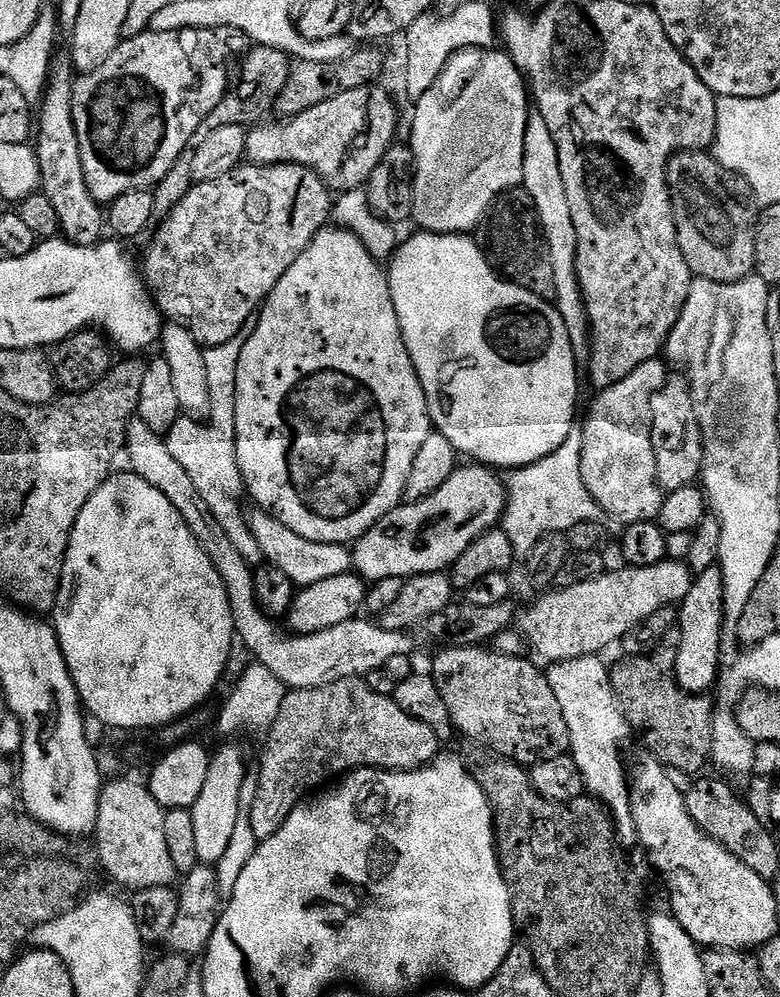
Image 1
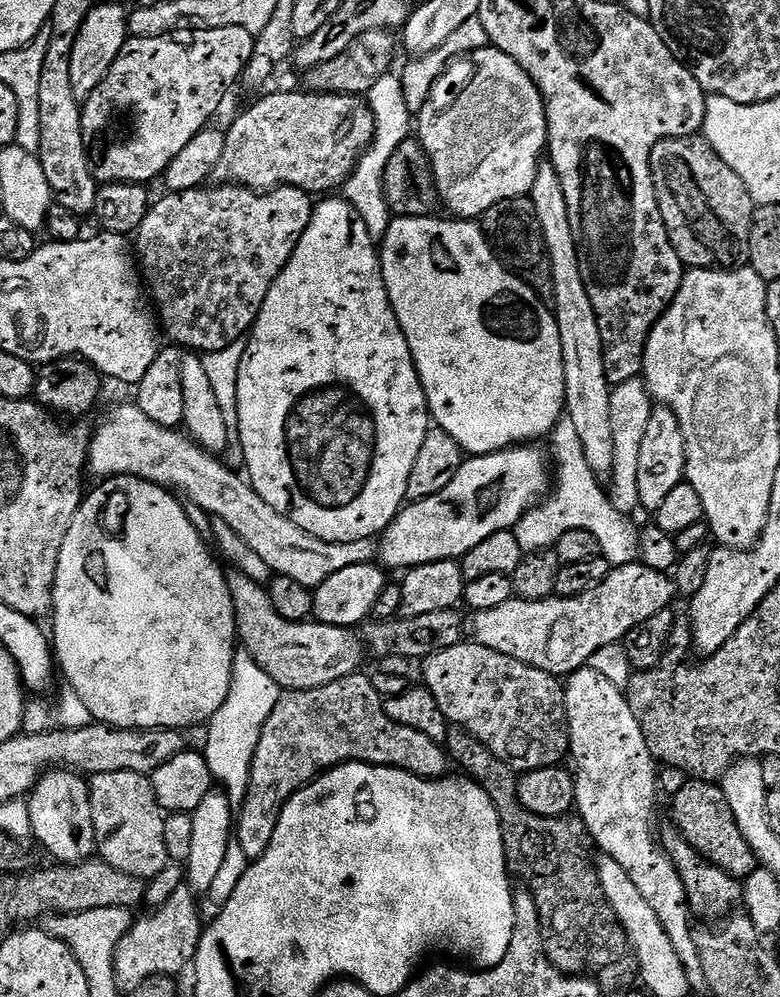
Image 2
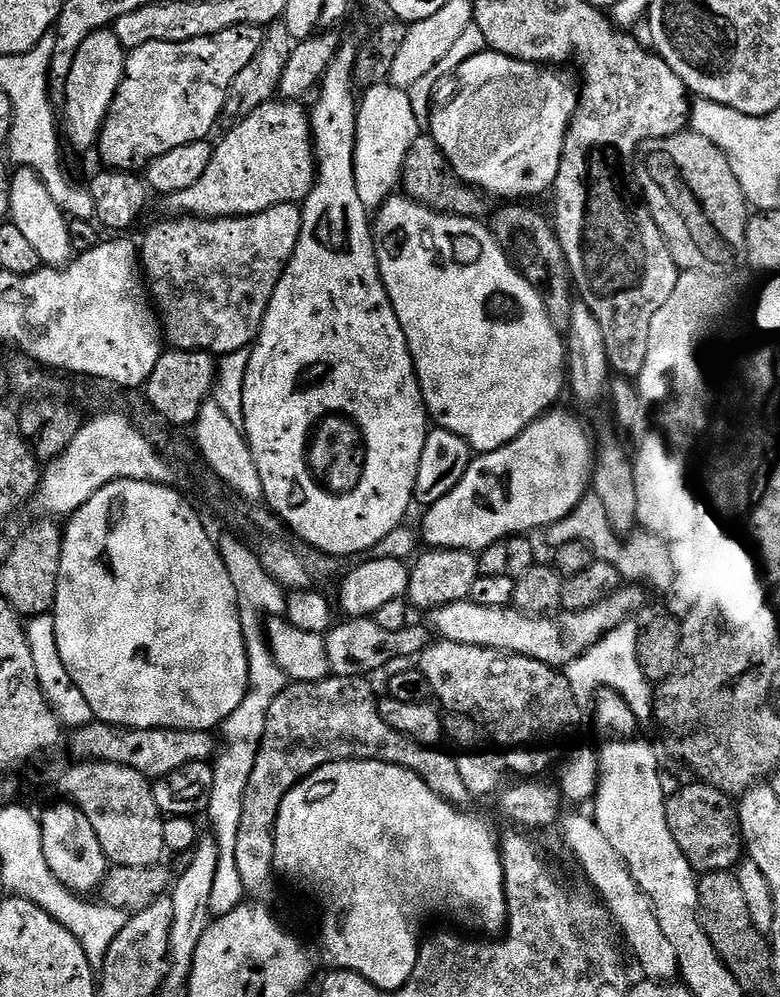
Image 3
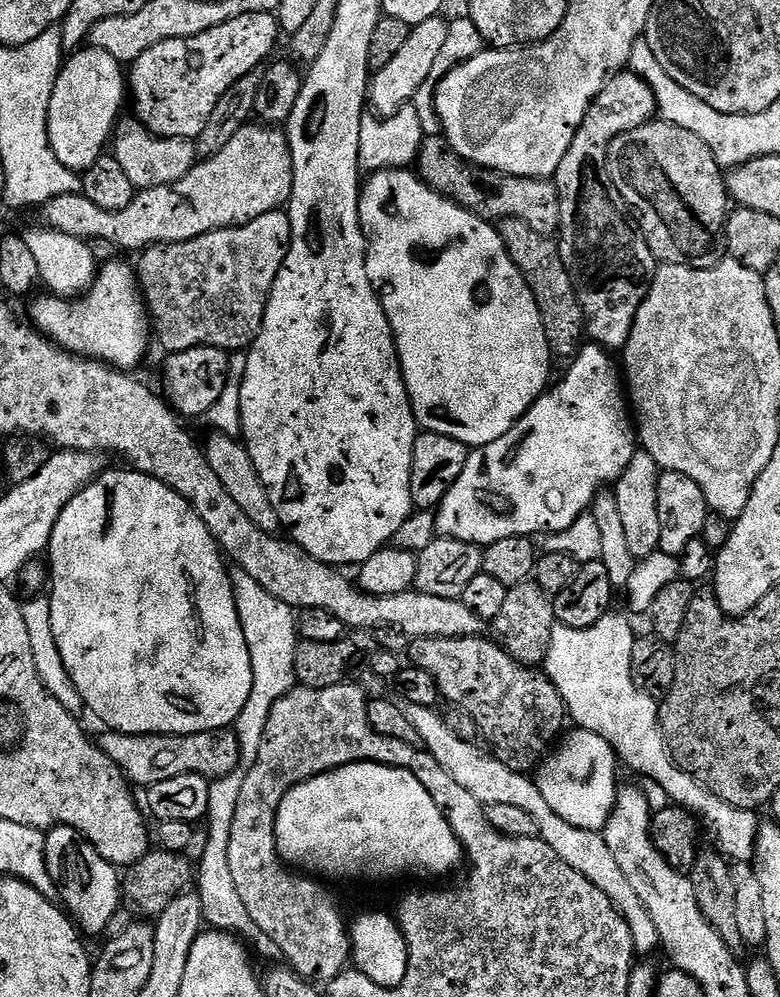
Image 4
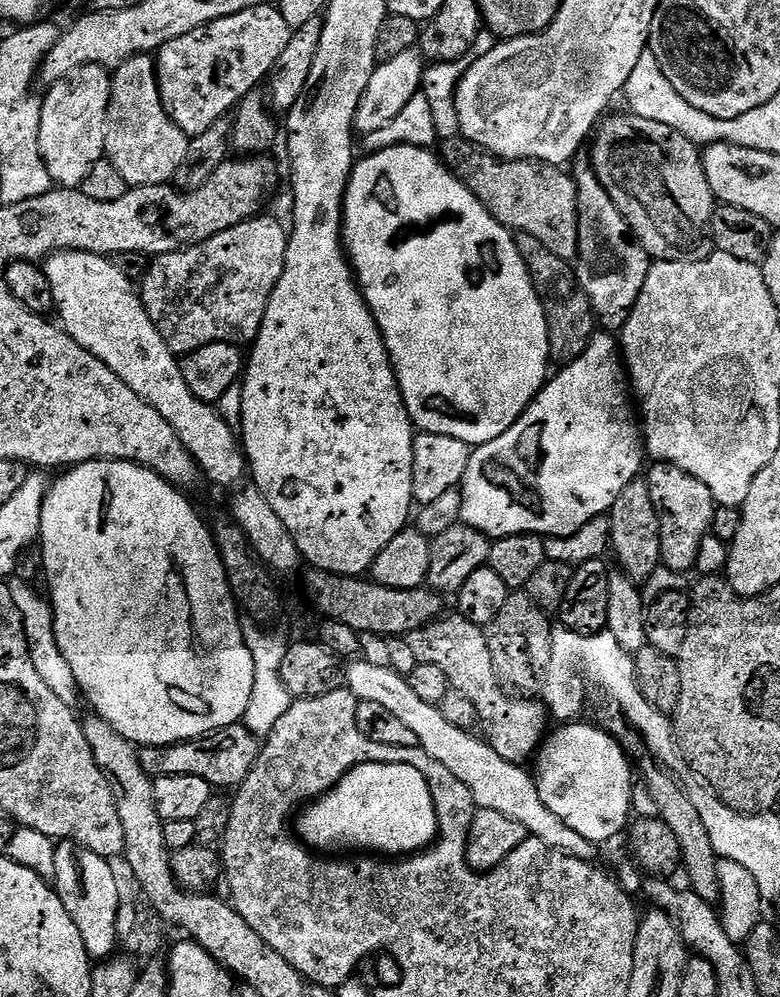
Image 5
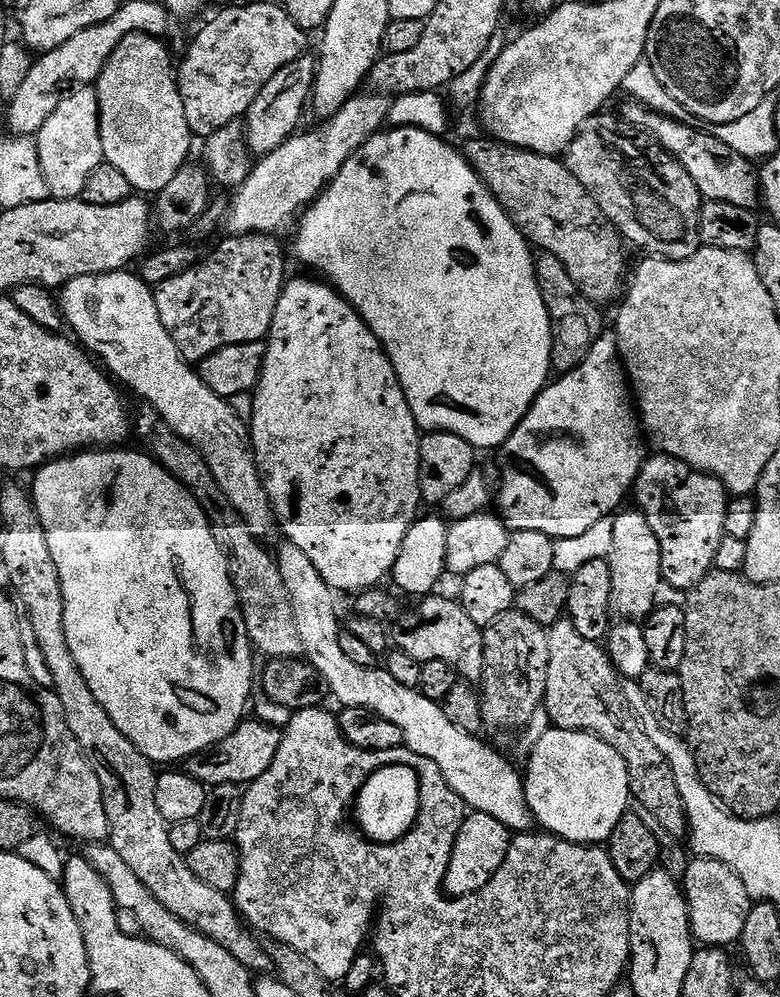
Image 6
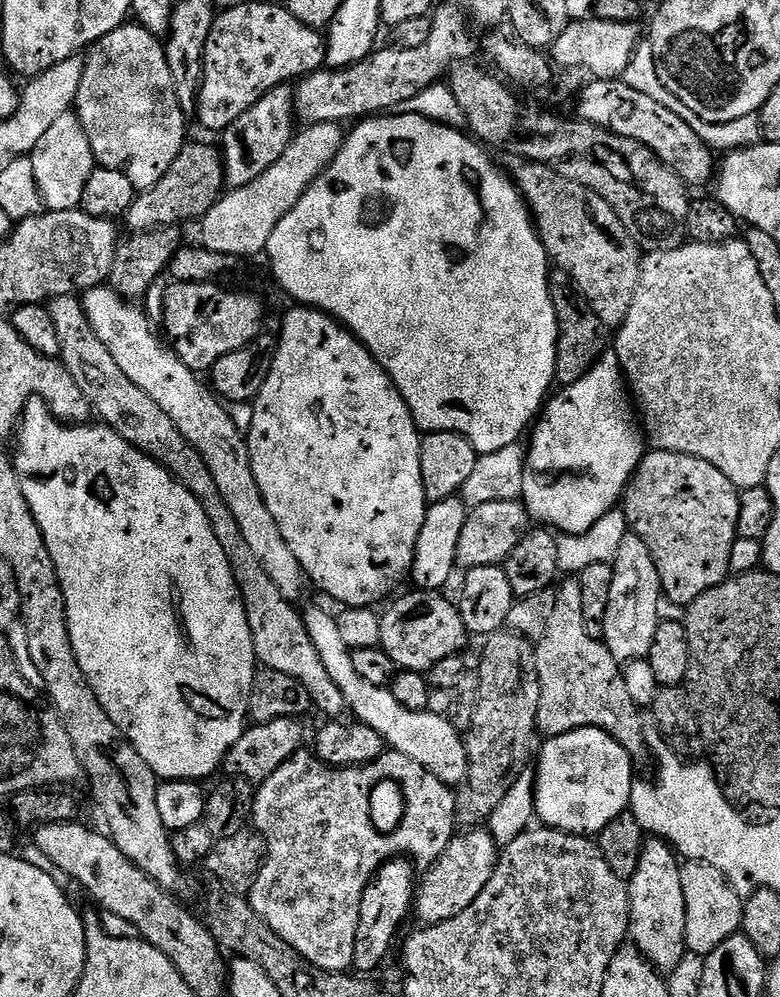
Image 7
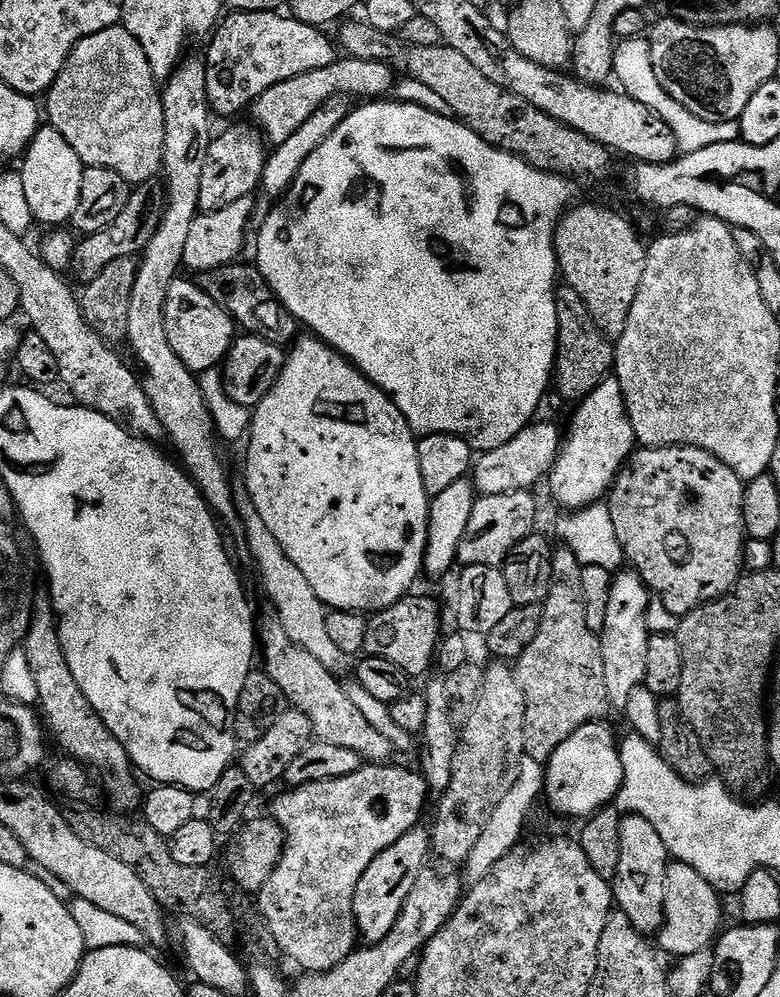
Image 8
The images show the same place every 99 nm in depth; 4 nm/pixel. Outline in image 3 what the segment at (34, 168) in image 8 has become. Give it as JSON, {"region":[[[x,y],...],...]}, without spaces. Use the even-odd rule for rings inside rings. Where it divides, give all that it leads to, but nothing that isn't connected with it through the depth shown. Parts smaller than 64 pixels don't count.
{"region":[[[89,42],[81,46],[74,58],[72,72],[62,84],[64,88],[62,132],[67,143],[69,140],[80,152],[97,147],[104,119],[114,102],[120,79],[124,77],[126,56],[120,45],[115,42],[109,43],[110,45],[96,43]]]}

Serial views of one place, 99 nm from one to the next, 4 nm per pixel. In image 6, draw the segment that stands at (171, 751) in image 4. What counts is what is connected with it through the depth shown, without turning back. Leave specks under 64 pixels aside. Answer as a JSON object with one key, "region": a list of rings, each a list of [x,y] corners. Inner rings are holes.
{"region":[[[255,718],[245,719],[222,742],[208,748],[196,756],[188,757],[186,771],[205,786],[217,784],[238,784],[247,786],[256,779],[262,778],[266,770],[270,770],[270,762],[274,762],[274,754],[278,754],[281,729],[264,724]]]}

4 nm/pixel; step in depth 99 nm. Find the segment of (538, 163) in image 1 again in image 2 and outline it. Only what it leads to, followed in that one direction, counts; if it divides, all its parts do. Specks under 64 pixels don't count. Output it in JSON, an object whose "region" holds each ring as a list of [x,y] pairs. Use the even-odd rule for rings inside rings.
{"region":[[[551,162],[541,163],[537,170],[530,199],[538,214],[538,222],[542,226],[542,234],[546,238],[550,254],[550,270],[554,282],[551,303],[558,322],[558,334],[562,338],[562,362],[566,374],[566,416],[574,422],[578,438],[582,438],[586,462],[590,462],[590,466],[598,474],[608,474],[611,473],[614,462],[614,438],[610,422],[613,385],[606,378],[604,343],[598,318],[594,314],[594,306],[590,306],[590,294],[586,294],[586,286],[582,282],[574,230],[570,226],[570,214],[566,210],[566,194],[562,190],[556,167]]]}

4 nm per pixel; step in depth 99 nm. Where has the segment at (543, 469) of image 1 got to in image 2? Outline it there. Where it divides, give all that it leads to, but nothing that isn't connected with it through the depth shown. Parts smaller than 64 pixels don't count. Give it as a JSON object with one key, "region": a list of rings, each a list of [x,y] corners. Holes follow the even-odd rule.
{"region":[[[567,418],[557,420],[551,429],[551,436],[554,487],[547,499],[528,509],[526,515],[517,522],[514,531],[518,546],[522,546],[525,554],[542,552],[559,545],[559,540],[567,532],[581,531],[596,539],[600,545],[600,555],[606,557],[613,566],[637,563],[640,558],[640,528],[632,521],[631,515],[614,507],[605,485],[604,488],[600,485],[601,477],[592,469],[590,462],[586,462],[586,450],[582,450],[582,438],[578,438],[574,422]]]}

